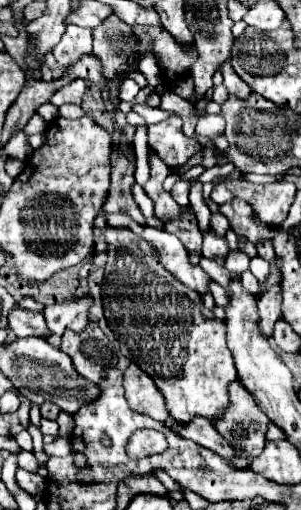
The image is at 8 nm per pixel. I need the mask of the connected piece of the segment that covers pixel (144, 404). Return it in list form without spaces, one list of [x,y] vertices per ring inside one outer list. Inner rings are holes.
[[[130,364],[128,370],[124,372],[124,388],[126,400],[134,412],[146,414],[158,422],[166,420],[164,396],[158,392],[154,380],[136,364]]]

